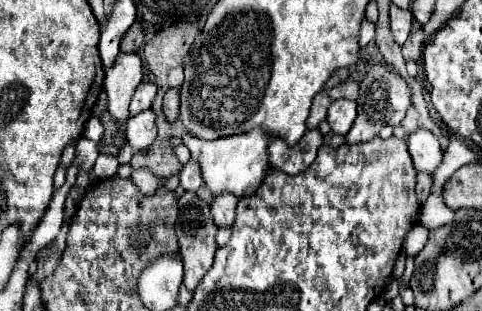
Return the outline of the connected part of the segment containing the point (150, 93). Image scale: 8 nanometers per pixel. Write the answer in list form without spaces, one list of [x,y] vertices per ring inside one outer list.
[[[142,81],[134,95],[132,95],[132,101],[130,101],[130,115],[136,115],[144,109],[148,109],[154,101],[154,95],[156,95],[156,85],[152,81]]]

